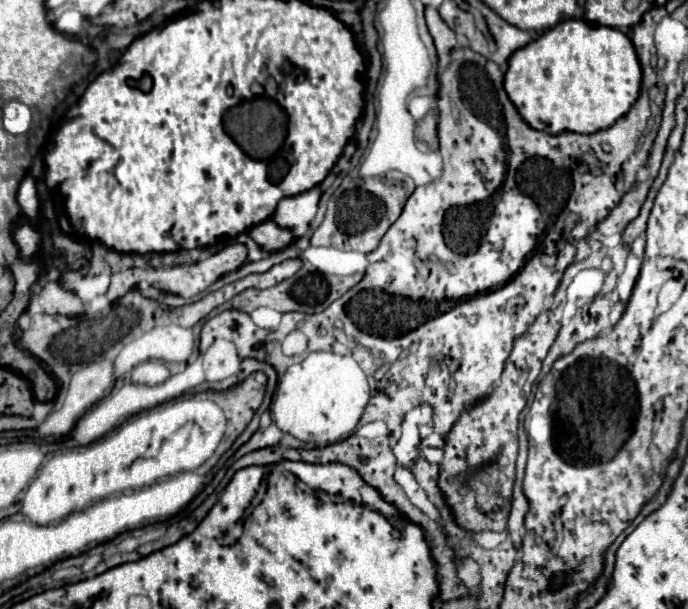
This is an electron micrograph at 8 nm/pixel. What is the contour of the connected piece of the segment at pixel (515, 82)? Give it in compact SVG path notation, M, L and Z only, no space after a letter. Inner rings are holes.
M565 20L509 56L503 88L521 118L547 134L591 134L625 116L639 96L641 66L629 38L609 26Z

